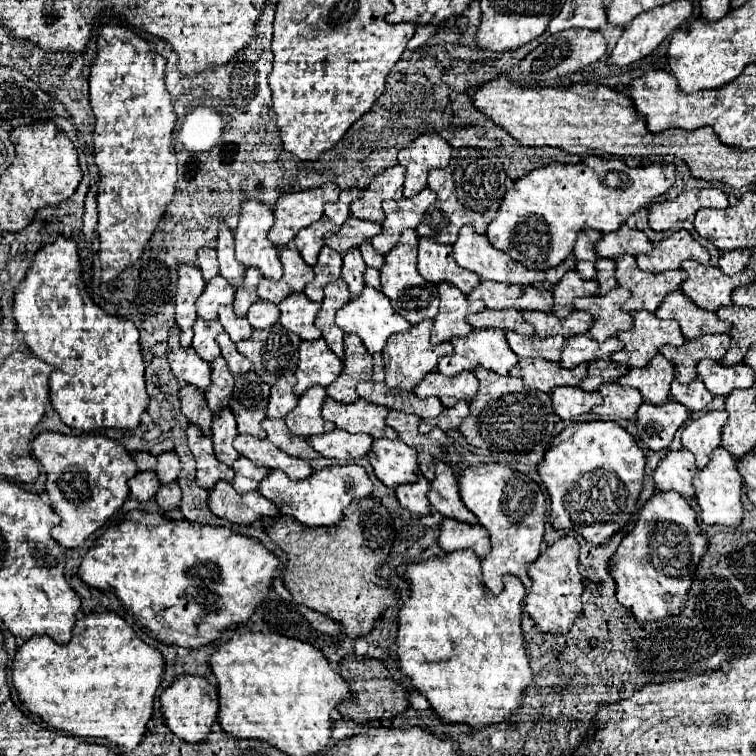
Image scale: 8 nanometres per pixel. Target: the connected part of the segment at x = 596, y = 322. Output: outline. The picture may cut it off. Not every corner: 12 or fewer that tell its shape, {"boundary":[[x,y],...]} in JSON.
{"boundary":[[619,292],[573,300],[575,310],[593,316],[595,342],[633,326],[621,310]]}

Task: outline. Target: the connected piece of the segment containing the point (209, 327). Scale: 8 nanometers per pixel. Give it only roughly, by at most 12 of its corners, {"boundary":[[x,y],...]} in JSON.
{"boundary":[[219,320],[195,322],[193,348],[201,360],[221,356],[215,336],[223,330]]}

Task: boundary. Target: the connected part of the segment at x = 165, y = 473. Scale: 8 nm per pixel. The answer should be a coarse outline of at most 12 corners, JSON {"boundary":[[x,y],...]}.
{"boundary":[[175,450],[157,456],[161,484],[179,476],[179,456]]}

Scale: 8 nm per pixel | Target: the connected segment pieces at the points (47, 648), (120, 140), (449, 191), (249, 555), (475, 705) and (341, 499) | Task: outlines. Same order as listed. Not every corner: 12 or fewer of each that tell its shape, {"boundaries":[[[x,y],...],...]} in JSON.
{"boundaries":[[[115,612],[23,642],[19,700],[131,752],[165,662]],[[103,22],[89,74],[101,280],[175,194],[165,60]],[[453,148],[429,172],[437,194],[419,236],[453,244],[463,224],[485,234],[505,196],[503,162]],[[131,510],[77,576],[201,648],[279,568],[225,526]],[[473,550],[395,570],[399,670],[445,724],[519,708],[517,576]],[[363,466],[305,480],[271,470],[259,492],[307,526],[335,526],[373,484]]]}

